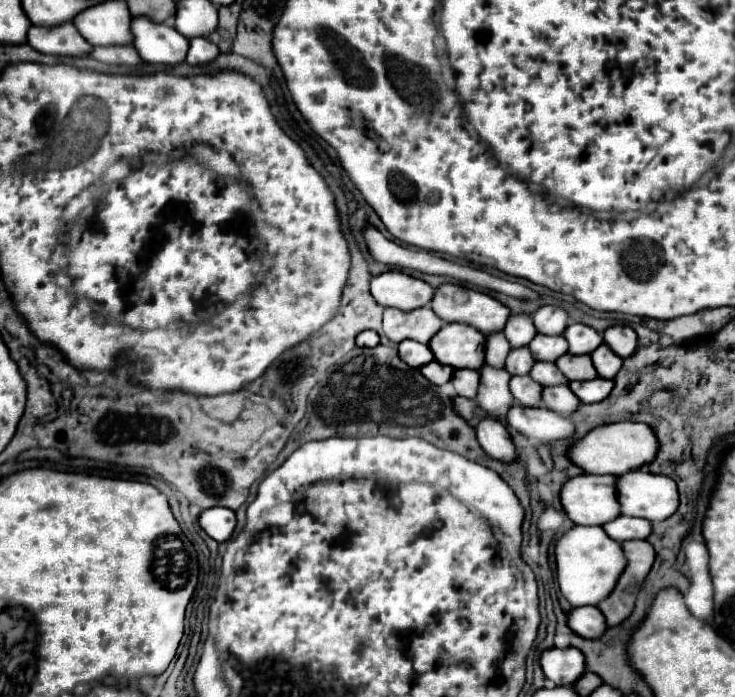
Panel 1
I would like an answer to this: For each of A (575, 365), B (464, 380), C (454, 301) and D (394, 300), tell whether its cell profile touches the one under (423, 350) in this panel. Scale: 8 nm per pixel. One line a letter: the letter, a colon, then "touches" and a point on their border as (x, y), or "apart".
A: apart
B: apart
C: apart
D: apart

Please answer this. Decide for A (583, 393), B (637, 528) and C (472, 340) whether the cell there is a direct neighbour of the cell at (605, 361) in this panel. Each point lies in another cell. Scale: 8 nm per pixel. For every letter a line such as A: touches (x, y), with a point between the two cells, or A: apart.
A: touches (604, 378)
B: apart
C: apart

